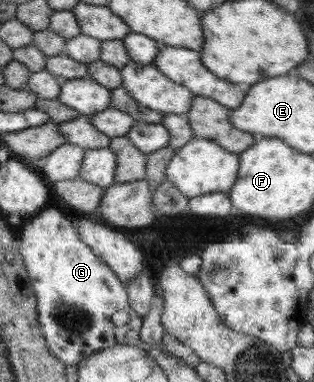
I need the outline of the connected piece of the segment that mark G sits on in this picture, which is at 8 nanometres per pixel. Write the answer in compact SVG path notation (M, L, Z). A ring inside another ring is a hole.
M48 205L44 209L41 209L34 217L22 222L22 225L22 235L19 238L19 252L24 260L24 265L28 277L30 278L32 289L35 291L34 296L36 297L37 302L37 316L39 324L41 325L41 334L47 341L50 353L53 353L54 357L57 357L60 361L62 361L62 363L65 363L65 365L78 366L83 359L90 357L90 355L92 355L95 351L102 351L103 349L112 347L113 345L128 344L140 346L141 339L139 331L143 320L133 309L130 309L130 299L128 298L125 284L116 277L116 274L108 267L108 265L105 264L105 261L96 257L94 252L80 239L76 225L73 225L70 219L67 216L64 216L64 213L58 209L58 207L48 207ZM116 313L124 313L124 315L126 315L126 321L124 321L125 326L116 326L120 325L120 323L114 323L114 315L116 315Z

